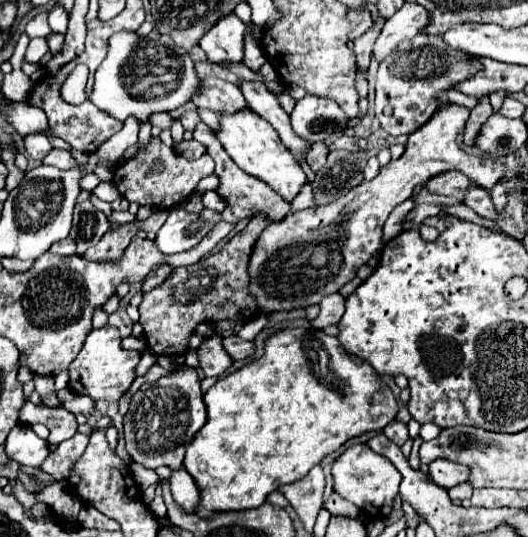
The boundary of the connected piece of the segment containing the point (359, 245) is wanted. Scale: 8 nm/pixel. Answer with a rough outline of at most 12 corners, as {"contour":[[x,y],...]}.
{"contour":[[437,110],[401,158],[325,206],[271,222],[249,262],[261,312],[339,292],[415,186],[505,166],[467,154],[469,110]]}

